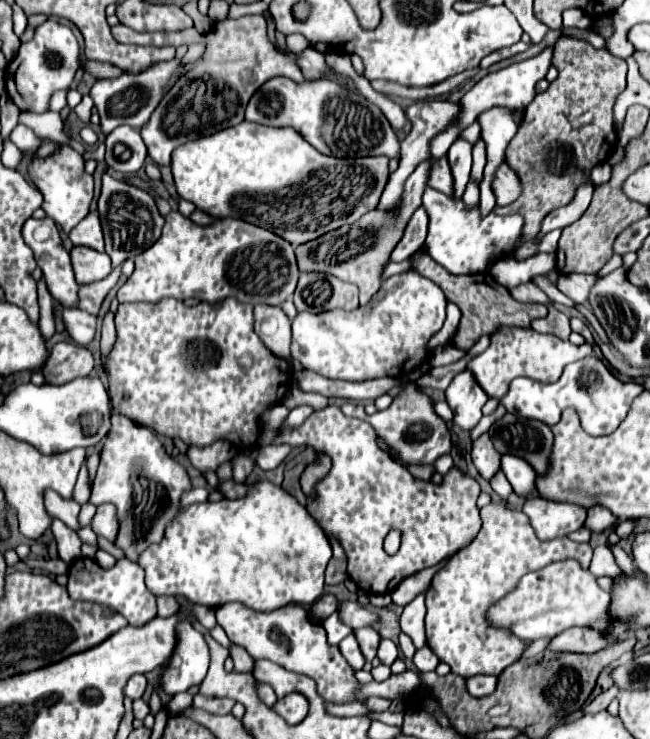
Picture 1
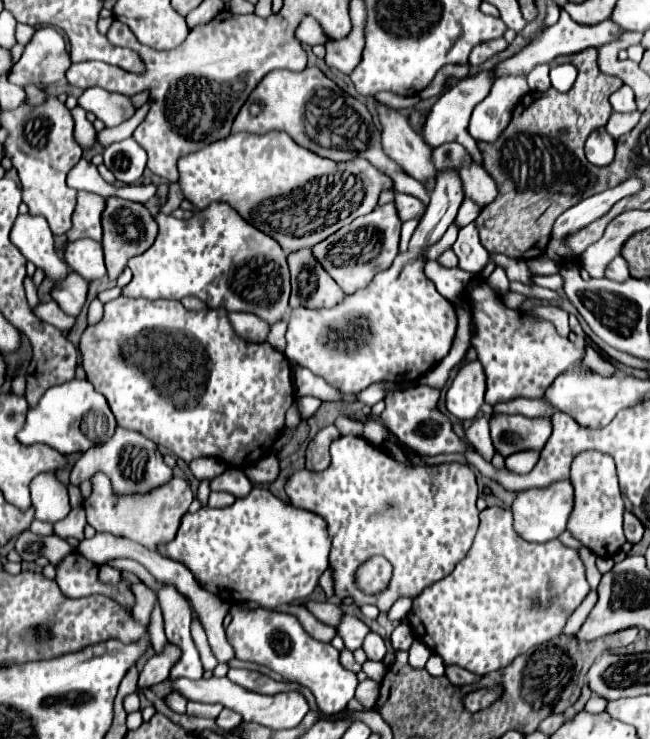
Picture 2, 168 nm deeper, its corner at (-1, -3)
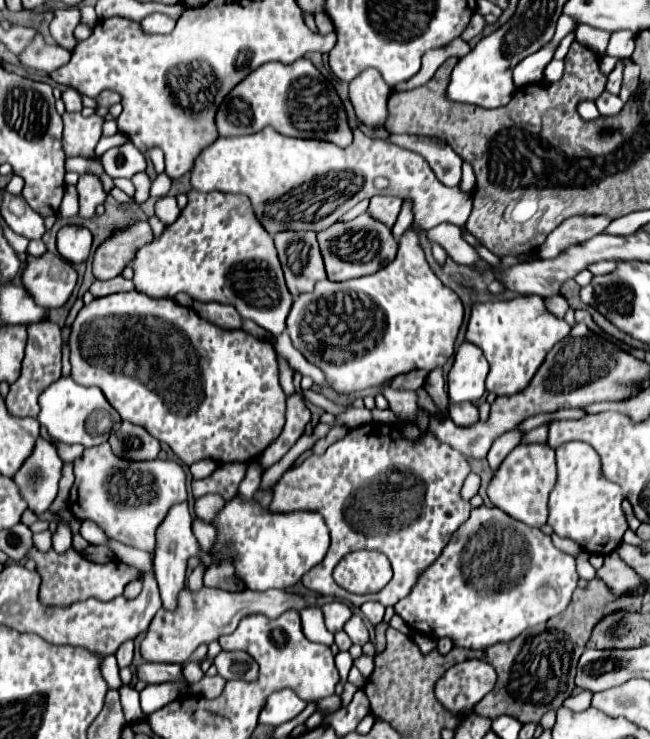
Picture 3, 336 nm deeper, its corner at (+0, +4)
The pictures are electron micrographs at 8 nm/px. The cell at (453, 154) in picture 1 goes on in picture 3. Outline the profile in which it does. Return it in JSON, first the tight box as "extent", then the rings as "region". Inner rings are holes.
{"extent":[288,229,462,393],"region":[[[408,229],[400,239],[396,259],[374,275],[358,277],[346,283],[330,283],[324,279],[324,283],[318,283],[312,293],[302,293],[288,315],[288,333],[292,345],[310,363],[322,369],[334,391],[352,393],[376,387],[414,369],[434,371],[436,367],[442,367],[454,353],[454,341],[462,325],[462,317],[462,301],[434,275],[424,259],[422,247],[418,245],[418,233]]]}

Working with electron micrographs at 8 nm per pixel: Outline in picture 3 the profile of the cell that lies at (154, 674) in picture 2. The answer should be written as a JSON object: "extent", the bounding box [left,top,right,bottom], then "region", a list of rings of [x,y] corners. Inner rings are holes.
{"extent":[140,585,308,665],"region":[[[186,585],[182,589],[182,593],[178,595],[178,605],[174,611],[168,611],[162,607],[154,615],[154,619],[148,627],[148,633],[140,645],[140,653],[142,653],[144,661],[158,661],[158,663],[162,661],[162,663],[182,665],[198,645],[216,641],[220,635],[232,633],[238,627],[238,621],[242,617],[252,615],[252,613],[264,613],[266,617],[274,619],[274,617],[282,615],[284,611],[288,611],[290,607],[300,611],[308,605],[304,603],[304,599],[300,595],[290,595],[280,589],[268,589],[268,591],[246,589],[246,591],[230,593],[230,591],[222,591],[222,589],[210,589],[210,587],[190,591],[190,587]]]}

